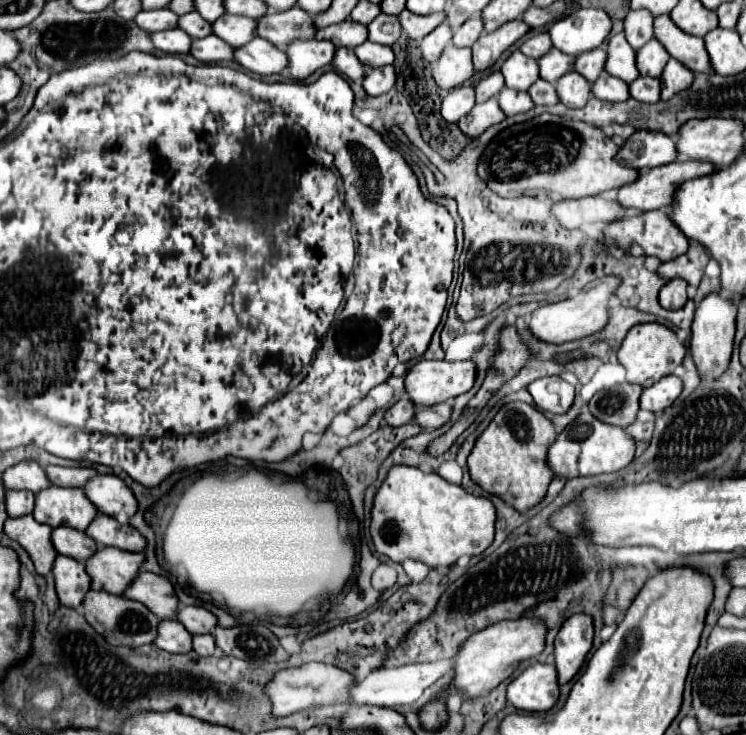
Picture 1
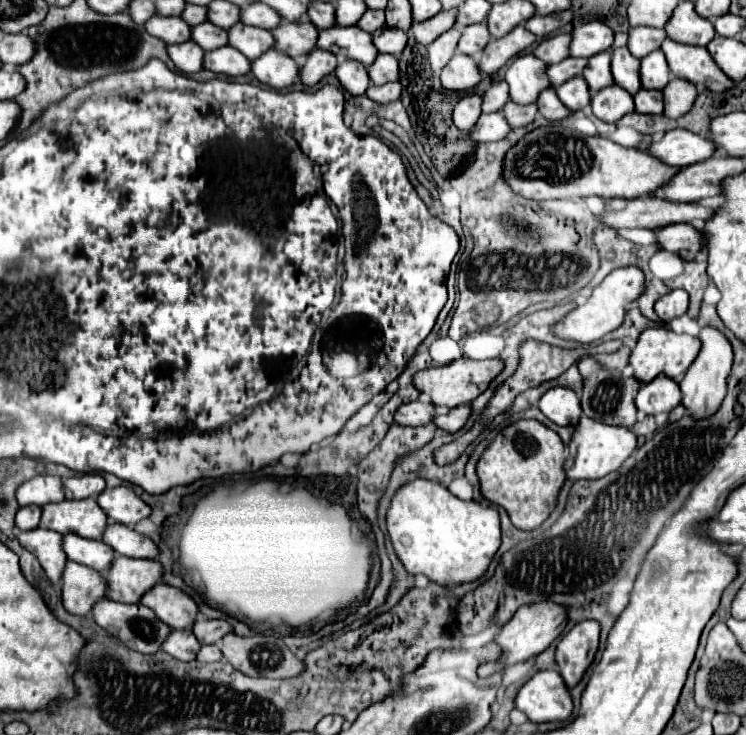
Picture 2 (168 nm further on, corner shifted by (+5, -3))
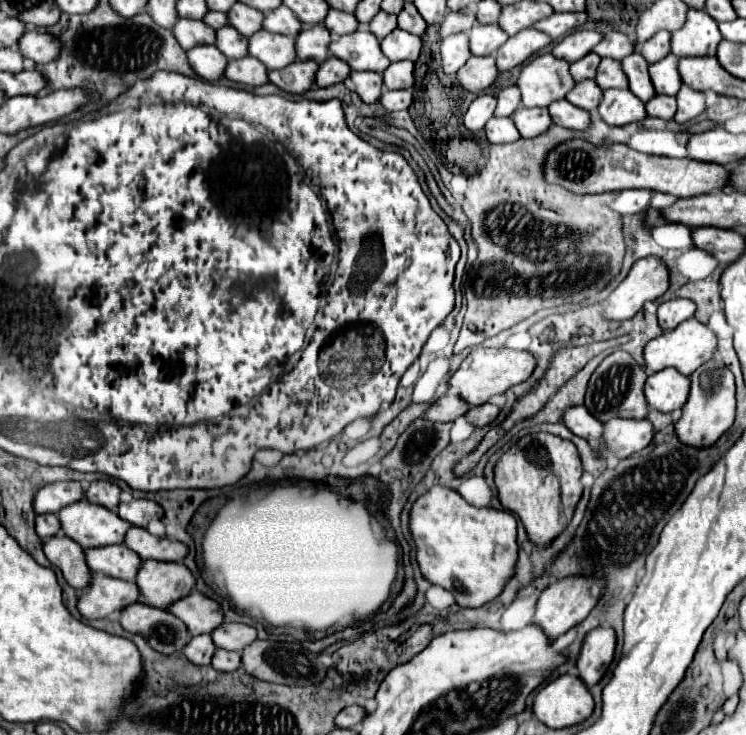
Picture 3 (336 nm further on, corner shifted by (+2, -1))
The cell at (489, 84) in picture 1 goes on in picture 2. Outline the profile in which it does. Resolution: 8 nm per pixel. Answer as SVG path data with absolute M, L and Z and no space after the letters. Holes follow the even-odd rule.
M498 82L498 84L494 84L494 86L484 94L482 110L484 110L484 112L500 112L502 106L504 106L508 100L510 100L508 84L506 84L506 82Z

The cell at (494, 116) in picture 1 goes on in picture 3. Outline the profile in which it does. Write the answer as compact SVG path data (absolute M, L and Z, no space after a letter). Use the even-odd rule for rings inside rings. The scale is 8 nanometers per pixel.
M493 116L485 124L485 134L491 144L503 144L503 142L513 142L521 138L511 118L497 118L497 116Z

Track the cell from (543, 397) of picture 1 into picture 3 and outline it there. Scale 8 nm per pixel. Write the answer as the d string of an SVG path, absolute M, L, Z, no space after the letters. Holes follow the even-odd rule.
M569 406L563 412L563 424L577 436L585 438L585 440L599 440L601 438L601 428L603 424L593 418L585 406Z

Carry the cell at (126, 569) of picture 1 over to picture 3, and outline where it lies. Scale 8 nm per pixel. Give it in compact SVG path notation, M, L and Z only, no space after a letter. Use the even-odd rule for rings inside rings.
M143 560L135 584L139 588L137 602L167 608L171 602L193 590L195 578L185 564Z

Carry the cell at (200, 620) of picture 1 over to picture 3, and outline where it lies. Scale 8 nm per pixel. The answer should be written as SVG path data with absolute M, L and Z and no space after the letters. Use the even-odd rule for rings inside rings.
M223 622L221 626L217 626L213 630L211 638L213 638L217 648L241 652L241 648L245 648L245 644L251 644L257 638L257 630L253 626L247 626L247 624Z

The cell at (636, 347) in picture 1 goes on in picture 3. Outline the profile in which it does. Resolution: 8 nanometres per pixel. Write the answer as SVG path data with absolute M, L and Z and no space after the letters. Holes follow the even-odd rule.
M687 318L675 330L663 332L661 336L657 336L657 338L653 338L653 340L647 342L647 346L643 350L645 368L649 368L651 372L659 372L659 370L671 366L671 368L679 370L681 374L689 376L693 370L697 370L701 364L705 364L705 360L713 358L715 350L717 350L717 338L715 338L715 334L705 324L701 324L699 320Z

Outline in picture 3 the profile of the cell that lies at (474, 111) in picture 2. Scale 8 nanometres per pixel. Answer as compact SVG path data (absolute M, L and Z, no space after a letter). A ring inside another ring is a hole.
M481 94L479 98L475 98L475 100L471 102L471 106L469 106L465 118L463 118L465 128L469 128L471 132L481 130L481 128L487 124L487 120L493 116L495 104L497 104L495 98L489 96L489 94Z

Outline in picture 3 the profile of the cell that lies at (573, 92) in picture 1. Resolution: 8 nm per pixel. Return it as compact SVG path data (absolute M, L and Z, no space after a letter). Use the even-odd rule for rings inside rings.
M583 80L583 82L577 82L575 88L567 94L567 100L571 104L591 112L601 102L601 96L603 96L603 90L597 86L595 80Z

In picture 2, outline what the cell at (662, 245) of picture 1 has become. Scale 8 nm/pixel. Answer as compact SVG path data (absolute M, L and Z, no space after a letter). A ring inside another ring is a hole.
M670 224L658 228L658 244L664 250L680 254L684 260L694 260L700 250L704 250L702 232L692 224Z

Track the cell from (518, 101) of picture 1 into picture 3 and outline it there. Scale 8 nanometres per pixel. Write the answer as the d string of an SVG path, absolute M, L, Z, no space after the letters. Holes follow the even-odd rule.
M521 106L517 112L513 112L511 120L515 122L515 126L523 138L539 136L551 126L547 108L525 108L525 106Z

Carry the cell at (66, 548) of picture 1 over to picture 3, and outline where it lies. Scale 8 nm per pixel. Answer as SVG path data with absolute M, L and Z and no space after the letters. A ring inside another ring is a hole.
M125 544L87 548L85 562L91 572L101 572L123 580L133 580L133 574L137 574L137 568L141 566L141 558Z

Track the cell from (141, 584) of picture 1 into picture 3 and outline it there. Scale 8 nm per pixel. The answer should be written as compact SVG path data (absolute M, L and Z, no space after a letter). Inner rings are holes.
M191 590L191 594L169 604L167 612L177 616L187 626L191 636L211 634L213 628L223 622L221 606L197 590Z

